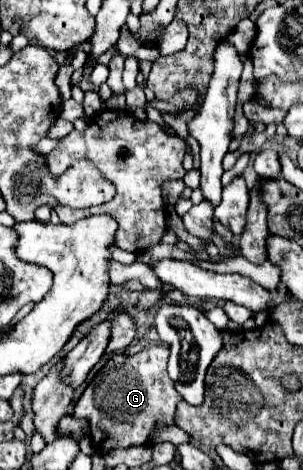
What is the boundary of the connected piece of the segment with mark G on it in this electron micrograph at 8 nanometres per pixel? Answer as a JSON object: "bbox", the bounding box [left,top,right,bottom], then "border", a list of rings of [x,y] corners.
{"bbox":[74,344,182,454],"border":[[[160,344],[132,356],[112,356],[96,378],[86,386],[74,406],[76,418],[88,418],[92,442],[98,454],[114,448],[130,448],[150,444],[150,432],[158,422],[174,424],[176,404],[182,400],[168,372],[168,348]]]}

